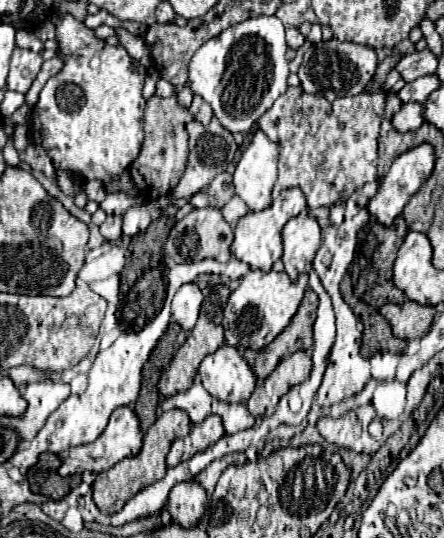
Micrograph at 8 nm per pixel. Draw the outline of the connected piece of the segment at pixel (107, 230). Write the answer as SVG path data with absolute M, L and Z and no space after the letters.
M108 214L106 220L104 220L104 223L99 228L101 235L106 240L118 240L122 236L122 218L116 216L116 214Z

